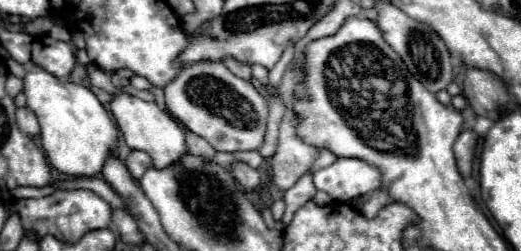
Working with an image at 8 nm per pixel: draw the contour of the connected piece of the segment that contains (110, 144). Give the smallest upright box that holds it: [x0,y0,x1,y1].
[25,69,117,177]

